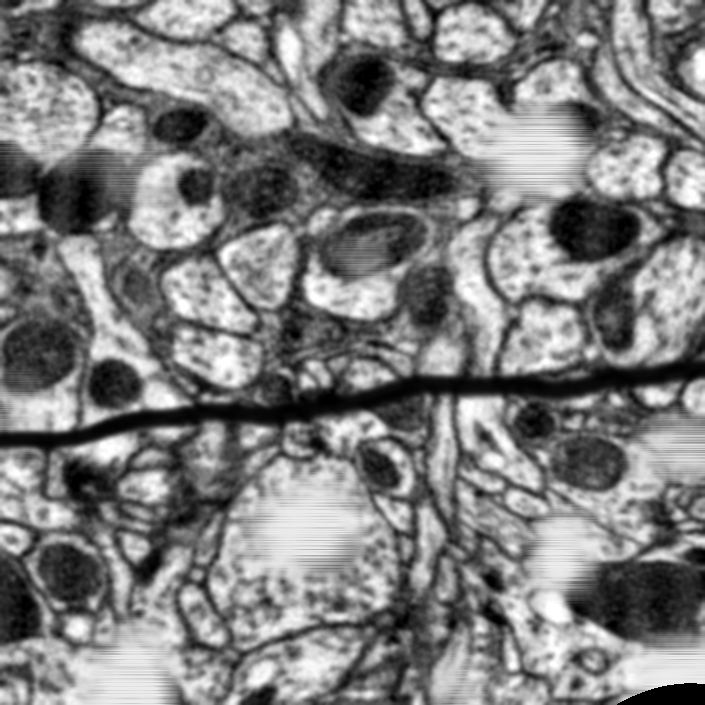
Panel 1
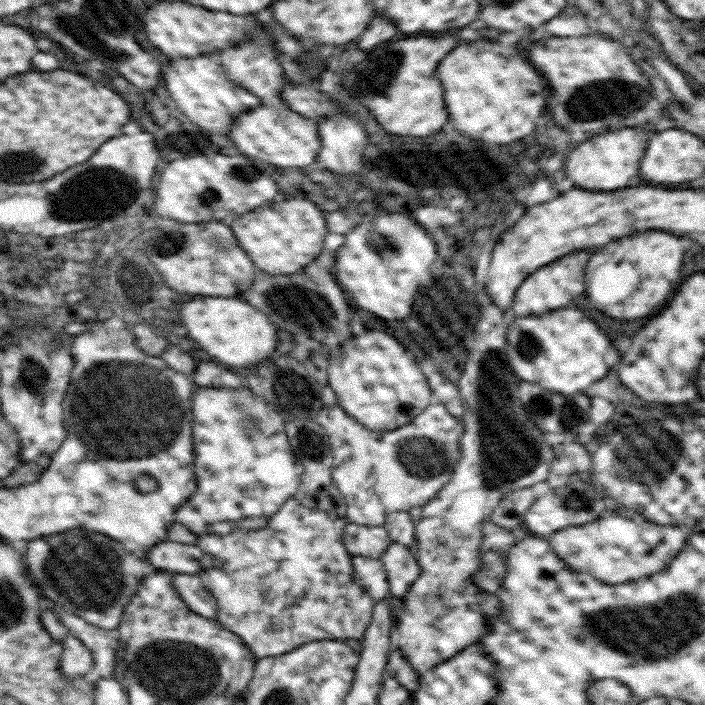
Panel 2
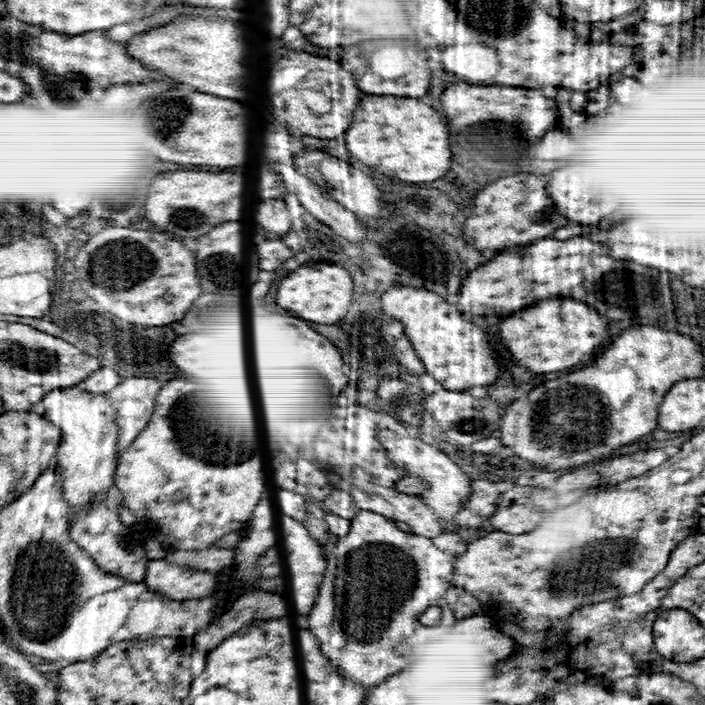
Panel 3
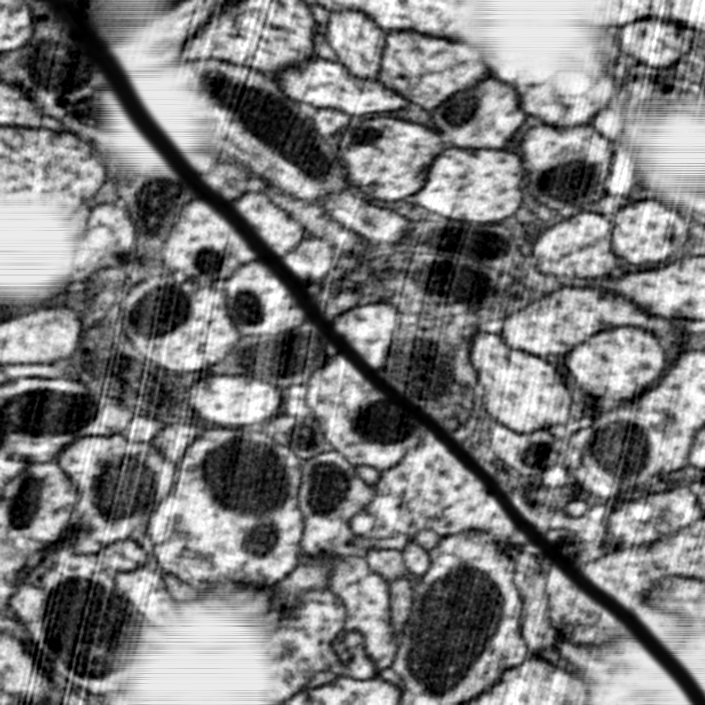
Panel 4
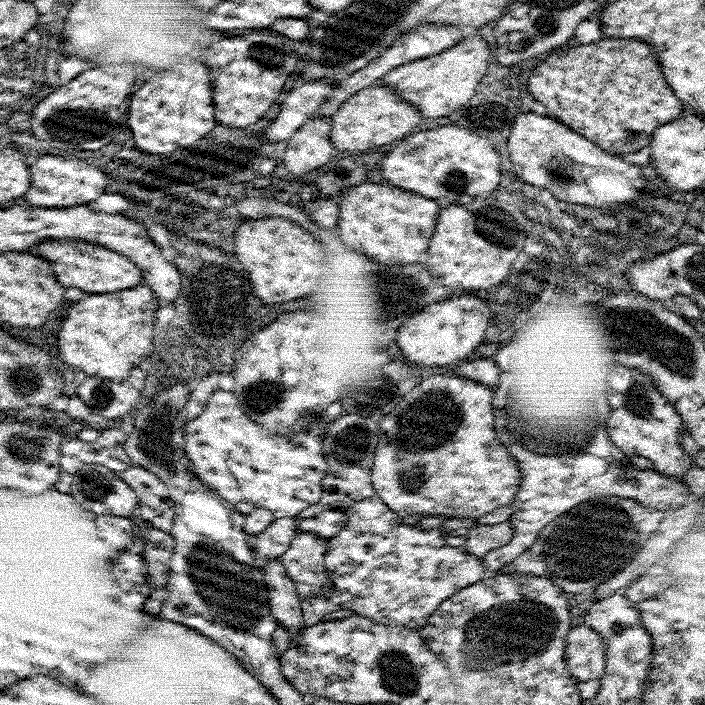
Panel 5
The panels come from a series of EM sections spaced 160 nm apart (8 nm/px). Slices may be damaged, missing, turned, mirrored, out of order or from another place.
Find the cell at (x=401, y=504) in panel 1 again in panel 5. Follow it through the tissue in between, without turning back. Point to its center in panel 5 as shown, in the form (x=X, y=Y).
(x=326, y=524)

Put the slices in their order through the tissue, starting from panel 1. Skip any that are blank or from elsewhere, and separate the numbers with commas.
1, 2, 5, 4, 3

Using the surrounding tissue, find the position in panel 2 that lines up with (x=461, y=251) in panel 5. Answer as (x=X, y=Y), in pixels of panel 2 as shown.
(x=210, y=261)

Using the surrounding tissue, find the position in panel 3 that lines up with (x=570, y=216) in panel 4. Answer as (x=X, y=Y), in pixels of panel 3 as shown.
(x=502, y=172)

